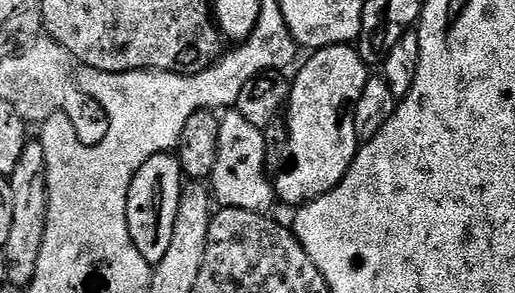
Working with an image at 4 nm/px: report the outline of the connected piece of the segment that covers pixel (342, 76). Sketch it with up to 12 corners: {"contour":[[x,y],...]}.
{"contour":[[352,44],[307,57],[288,93],[275,197],[333,190],[358,149],[370,77]]}

